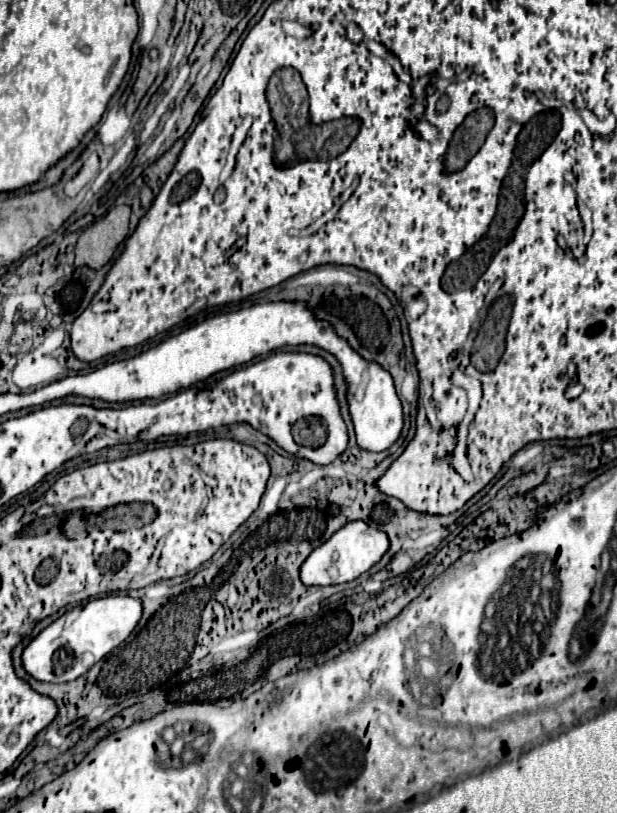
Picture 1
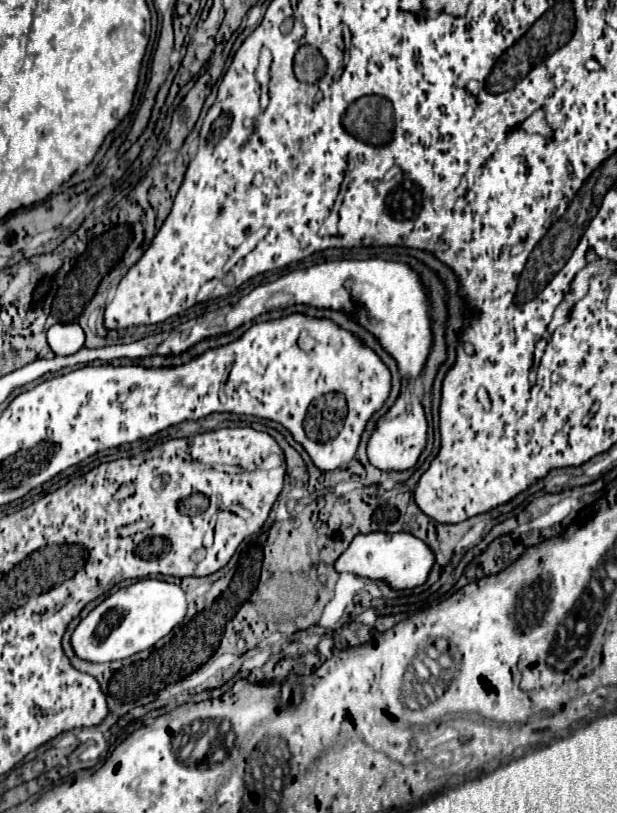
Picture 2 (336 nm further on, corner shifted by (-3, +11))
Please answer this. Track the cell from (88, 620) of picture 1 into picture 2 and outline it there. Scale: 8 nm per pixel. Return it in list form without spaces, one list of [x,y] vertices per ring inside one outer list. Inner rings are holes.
[[[140,579],[128,587],[118,589],[98,603],[74,629],[70,645],[76,657],[92,663],[106,663],[126,659],[152,647],[158,639],[168,635],[178,623],[182,623],[186,613],[184,591],[166,581]]]

